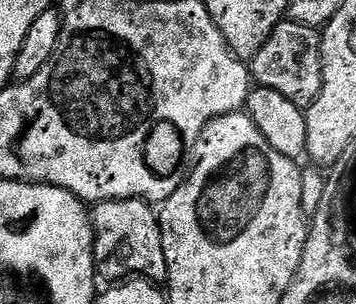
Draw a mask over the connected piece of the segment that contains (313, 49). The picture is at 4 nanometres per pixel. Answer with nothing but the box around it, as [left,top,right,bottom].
[251,19,321,107]

